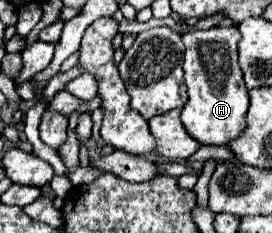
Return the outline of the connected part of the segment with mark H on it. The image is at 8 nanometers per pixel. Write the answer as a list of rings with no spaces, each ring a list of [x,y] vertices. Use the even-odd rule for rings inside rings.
[[[216,26],[210,30],[188,30],[182,34],[186,46],[184,54],[184,82],[188,86],[188,102],[182,108],[182,124],[204,146],[224,146],[240,136],[248,110],[248,88],[238,66],[238,40],[236,26]]]

